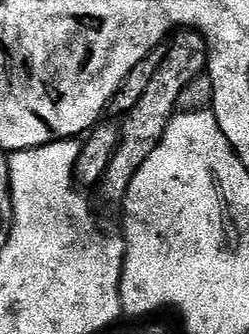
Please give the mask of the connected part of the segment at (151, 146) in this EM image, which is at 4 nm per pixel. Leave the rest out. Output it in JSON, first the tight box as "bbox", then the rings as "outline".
{"bbox":[100,29,210,201],"outline":[[[183,29],[173,40],[174,45],[171,46],[166,61],[153,69],[154,77],[148,85],[148,90],[139,104],[125,117],[126,125],[121,125],[122,143],[119,144],[100,185],[100,191],[110,200],[125,201],[126,194],[130,191],[130,183],[138,173],[139,166],[148,162],[152,150],[156,150],[162,141],[162,134],[170,124],[170,119],[175,116],[181,91],[207,71],[210,60],[209,45],[200,32],[195,29]]]}

